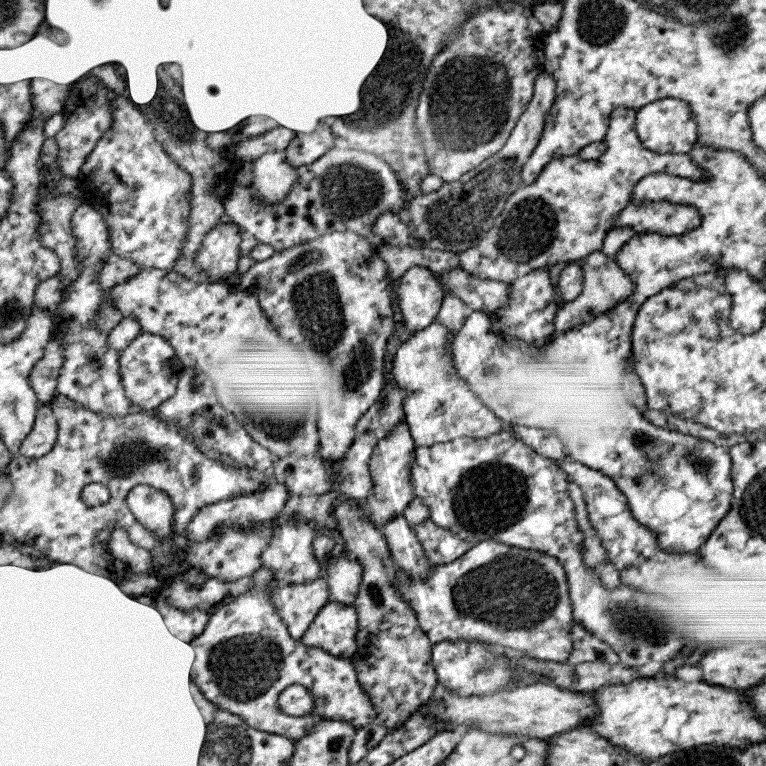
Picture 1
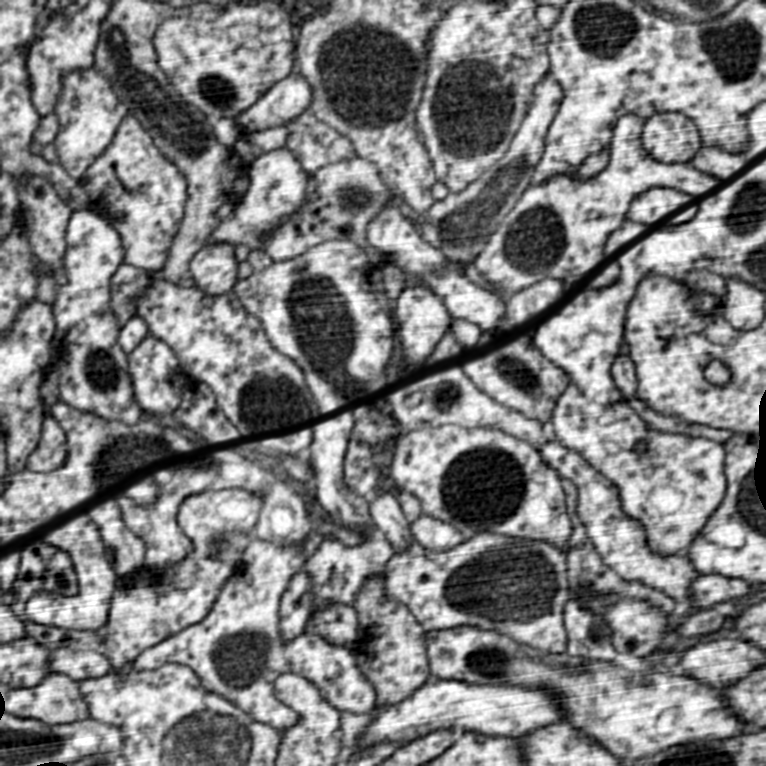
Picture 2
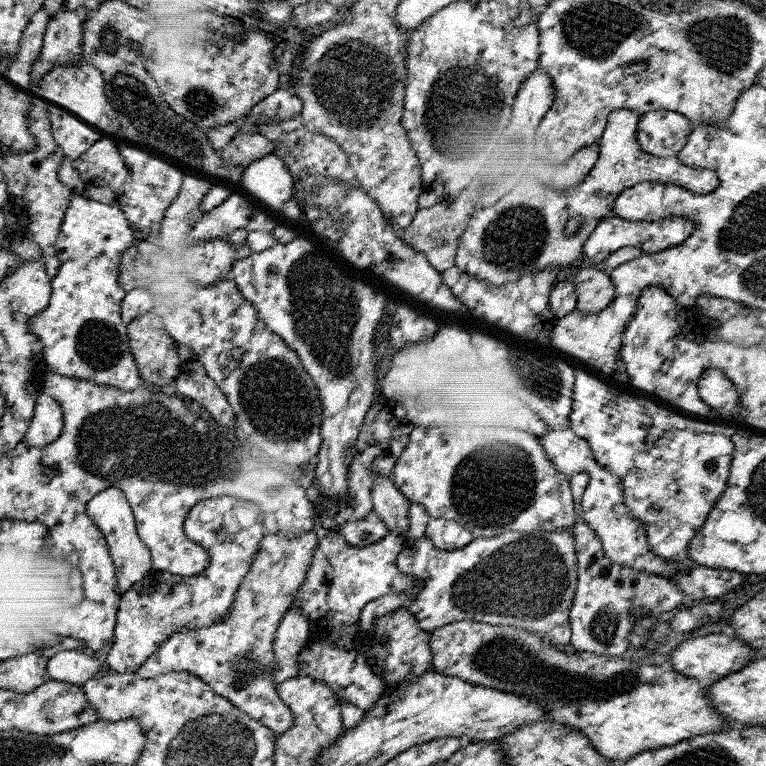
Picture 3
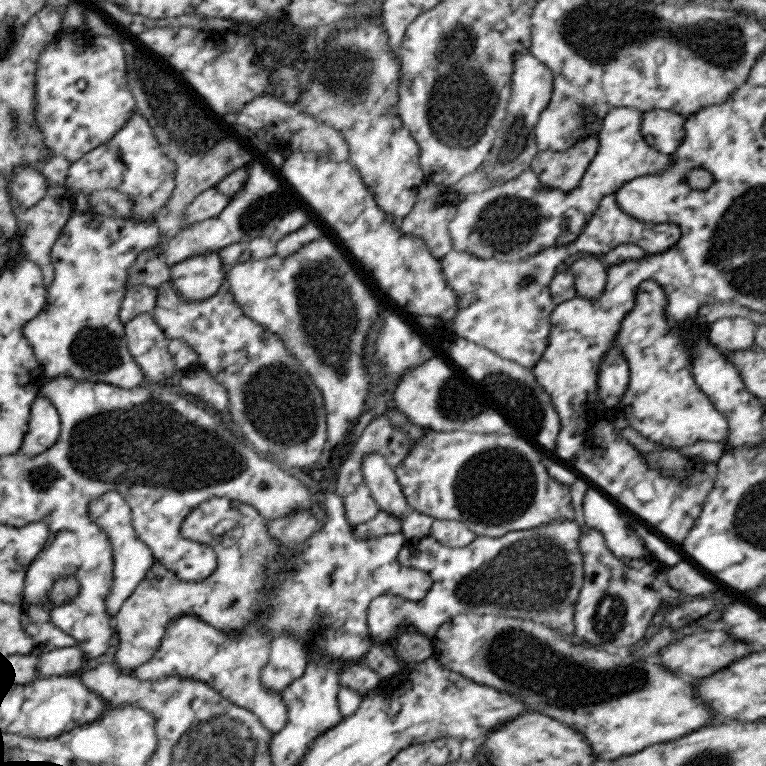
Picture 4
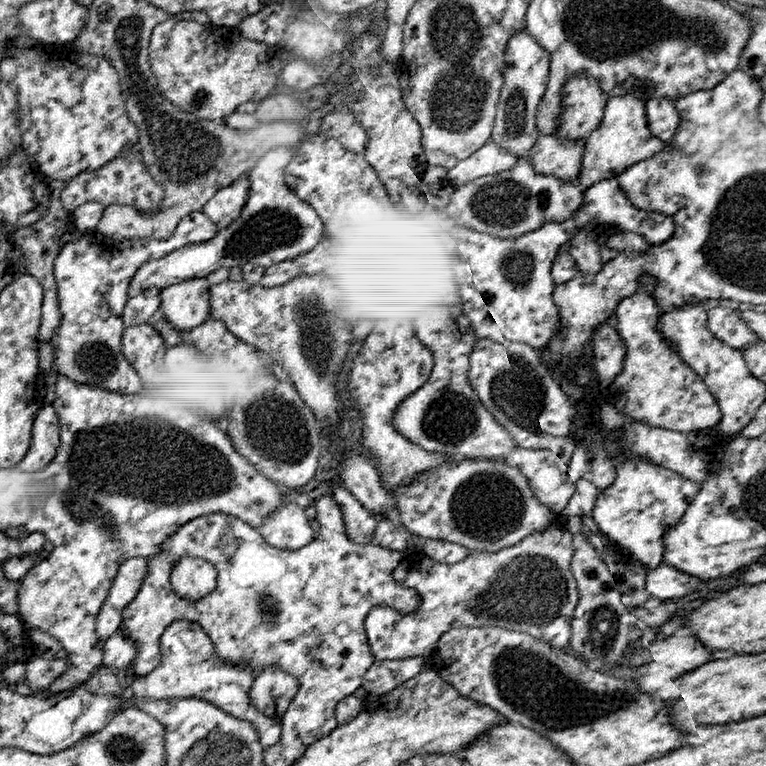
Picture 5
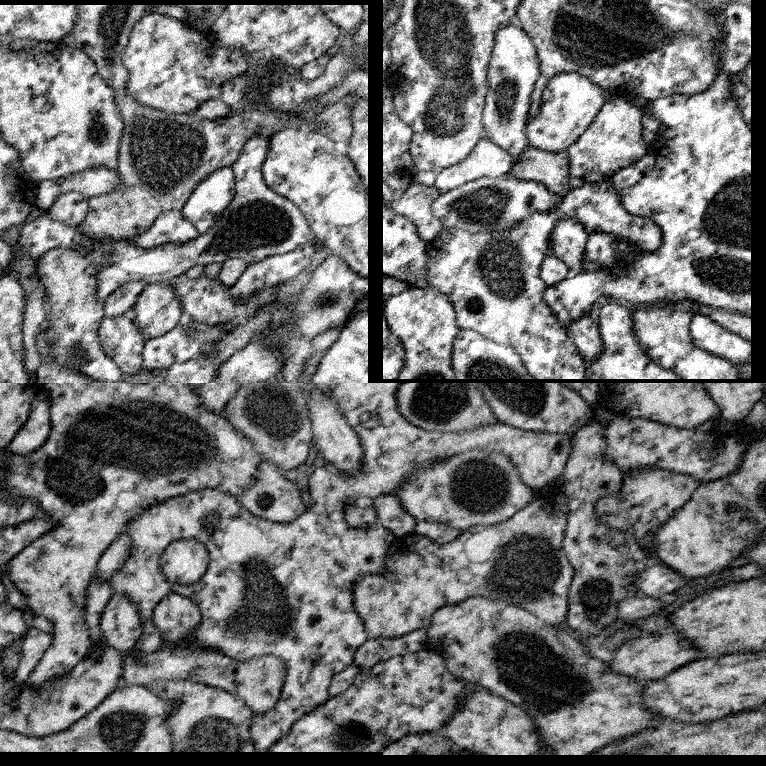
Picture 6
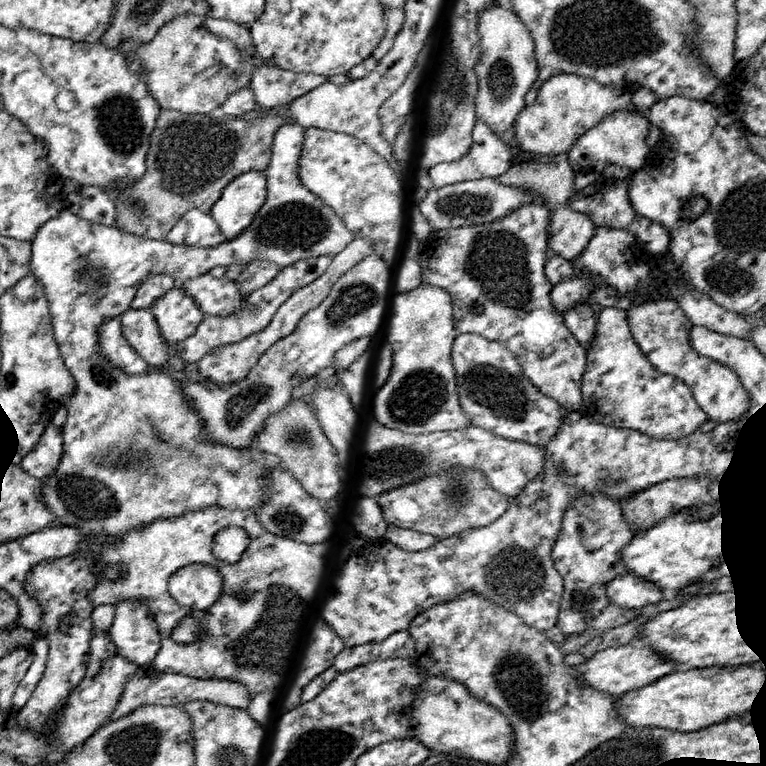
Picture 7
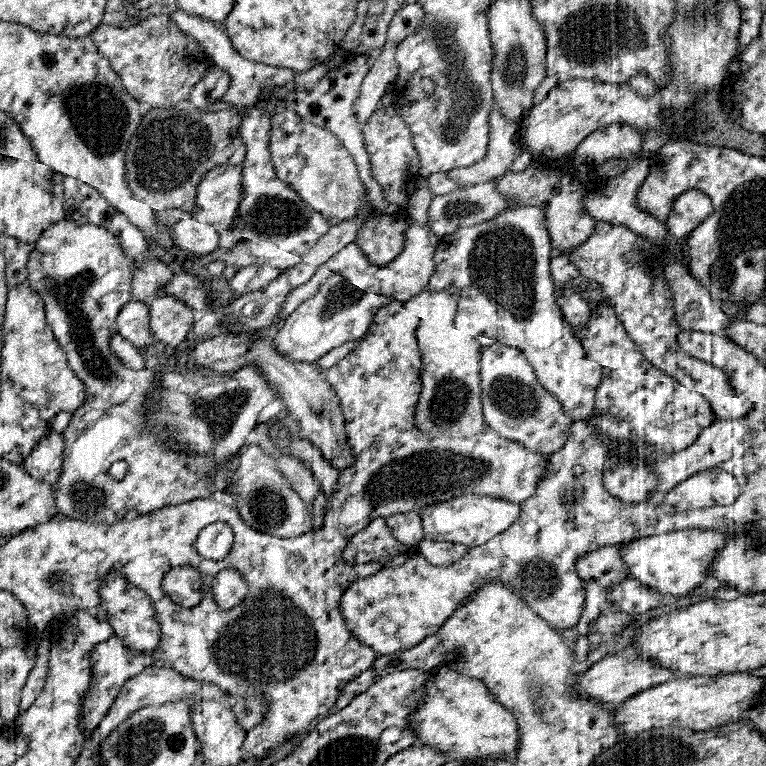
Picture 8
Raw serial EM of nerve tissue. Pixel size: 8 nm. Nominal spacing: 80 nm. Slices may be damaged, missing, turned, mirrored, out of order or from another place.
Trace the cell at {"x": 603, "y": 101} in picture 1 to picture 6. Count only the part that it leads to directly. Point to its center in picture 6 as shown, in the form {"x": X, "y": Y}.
{"x": 633, "y": 44}

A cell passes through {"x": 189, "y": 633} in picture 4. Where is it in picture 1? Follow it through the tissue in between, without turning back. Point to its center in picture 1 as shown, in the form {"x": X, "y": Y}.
{"x": 245, "y": 659}

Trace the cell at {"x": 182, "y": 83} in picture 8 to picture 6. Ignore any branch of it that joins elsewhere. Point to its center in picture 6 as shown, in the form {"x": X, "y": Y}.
{"x": 175, "y": 67}

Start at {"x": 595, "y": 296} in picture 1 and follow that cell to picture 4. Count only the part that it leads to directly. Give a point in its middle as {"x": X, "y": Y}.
{"x": 590, "y": 277}

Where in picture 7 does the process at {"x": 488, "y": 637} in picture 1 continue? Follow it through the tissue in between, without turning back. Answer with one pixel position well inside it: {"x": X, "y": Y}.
{"x": 509, "y": 562}

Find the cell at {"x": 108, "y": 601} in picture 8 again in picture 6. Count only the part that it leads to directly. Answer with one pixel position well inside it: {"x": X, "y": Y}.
{"x": 120, "y": 624}

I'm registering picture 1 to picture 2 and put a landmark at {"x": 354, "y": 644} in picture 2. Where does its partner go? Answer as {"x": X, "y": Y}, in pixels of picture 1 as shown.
{"x": 358, "y": 652}

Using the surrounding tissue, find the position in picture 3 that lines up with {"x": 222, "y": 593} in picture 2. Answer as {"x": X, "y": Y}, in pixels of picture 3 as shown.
{"x": 230, "y": 599}

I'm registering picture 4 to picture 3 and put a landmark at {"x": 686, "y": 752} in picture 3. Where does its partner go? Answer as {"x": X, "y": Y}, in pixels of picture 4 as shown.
{"x": 692, "y": 748}

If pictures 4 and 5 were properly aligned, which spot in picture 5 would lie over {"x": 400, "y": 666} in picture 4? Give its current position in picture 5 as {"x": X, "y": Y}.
{"x": 399, "y": 682}

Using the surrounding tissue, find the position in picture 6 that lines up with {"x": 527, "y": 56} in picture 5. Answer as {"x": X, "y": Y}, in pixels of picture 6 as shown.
{"x": 517, "y": 60}

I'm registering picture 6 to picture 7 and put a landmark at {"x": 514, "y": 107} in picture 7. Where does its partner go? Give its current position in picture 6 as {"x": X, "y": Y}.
{"x": 518, "y": 107}

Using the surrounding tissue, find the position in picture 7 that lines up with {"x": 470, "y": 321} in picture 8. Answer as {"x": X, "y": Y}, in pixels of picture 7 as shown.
{"x": 463, "y": 320}

